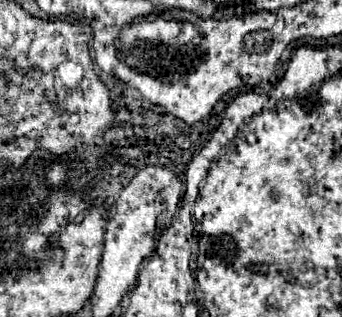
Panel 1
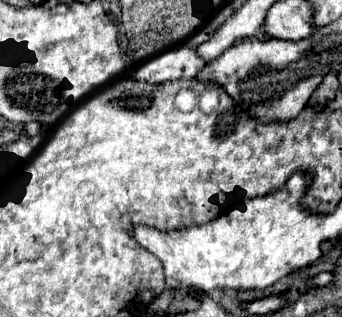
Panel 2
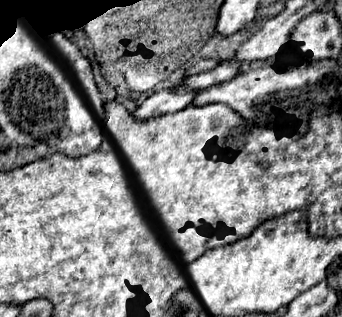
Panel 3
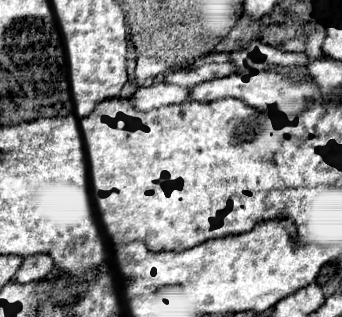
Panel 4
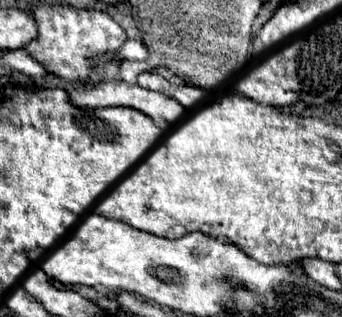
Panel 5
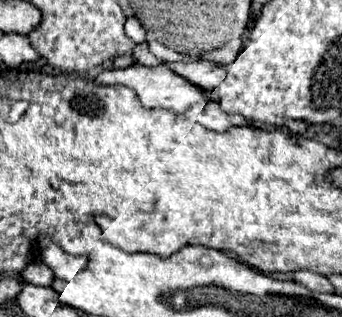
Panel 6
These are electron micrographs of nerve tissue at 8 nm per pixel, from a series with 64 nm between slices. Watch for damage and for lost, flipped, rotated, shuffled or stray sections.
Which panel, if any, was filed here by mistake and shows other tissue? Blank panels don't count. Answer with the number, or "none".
1

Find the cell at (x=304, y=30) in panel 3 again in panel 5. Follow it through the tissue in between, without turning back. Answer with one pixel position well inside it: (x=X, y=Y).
(x=9, y=28)

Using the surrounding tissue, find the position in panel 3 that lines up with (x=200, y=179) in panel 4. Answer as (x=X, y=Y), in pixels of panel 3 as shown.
(x=185, y=196)

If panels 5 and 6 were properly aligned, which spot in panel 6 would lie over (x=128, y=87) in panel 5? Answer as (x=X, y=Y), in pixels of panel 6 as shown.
(x=122, y=65)

